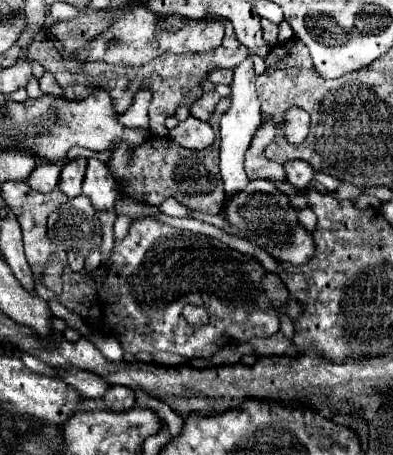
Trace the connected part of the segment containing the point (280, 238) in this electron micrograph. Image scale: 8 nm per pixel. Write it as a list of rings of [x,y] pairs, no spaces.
[[[257,179],[249,181],[249,185],[221,209],[221,217],[229,221],[233,227],[241,227],[247,233],[247,239],[257,247],[265,249],[275,261],[287,265],[305,265],[315,257],[315,239],[313,233],[307,231],[297,217],[297,209],[289,203],[289,195],[281,193],[271,181]]]

